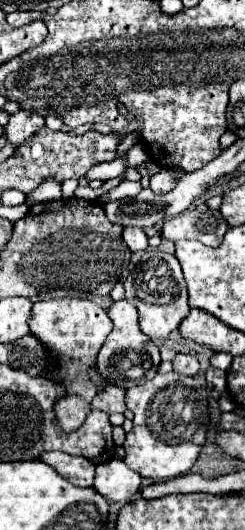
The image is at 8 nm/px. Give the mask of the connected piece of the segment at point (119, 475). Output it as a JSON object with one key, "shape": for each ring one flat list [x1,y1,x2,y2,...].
{"shape":[[112,458,96,466,94,486,112,502,130,502,140,490,142,476,128,468,120,458]]}

